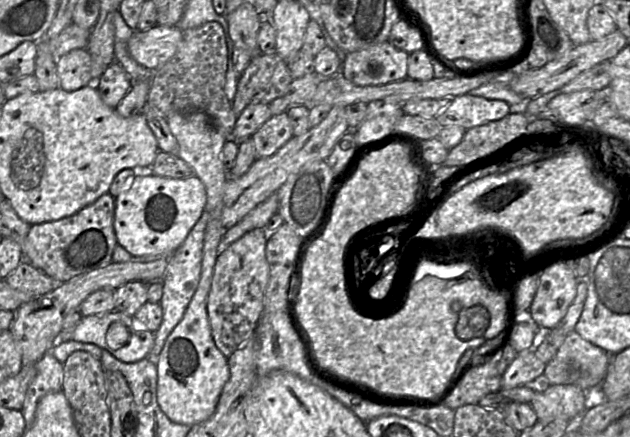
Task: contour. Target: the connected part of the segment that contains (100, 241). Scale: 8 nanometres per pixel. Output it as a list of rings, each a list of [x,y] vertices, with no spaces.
[[[105,193],[71,216],[32,225],[20,244],[21,262],[34,266],[62,283],[109,265],[113,250],[118,245],[113,227],[114,211],[115,197]]]

